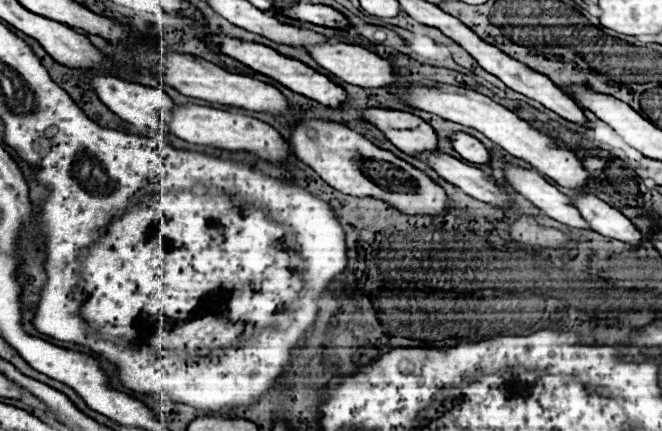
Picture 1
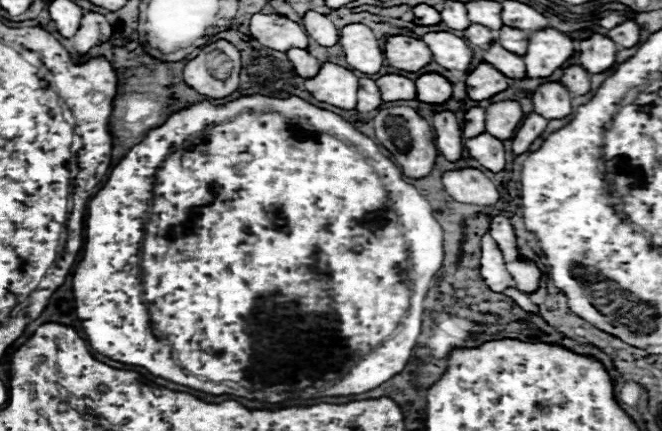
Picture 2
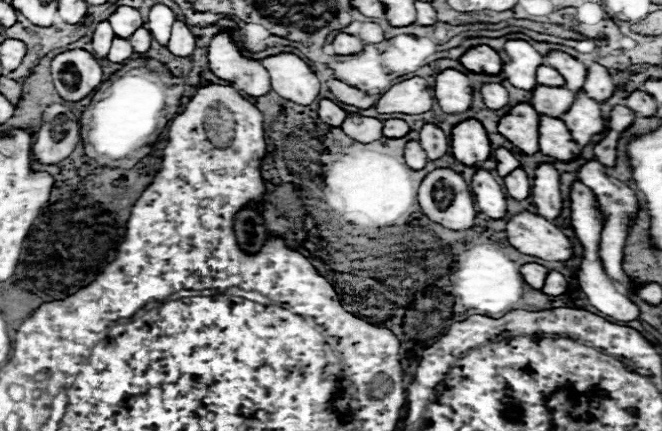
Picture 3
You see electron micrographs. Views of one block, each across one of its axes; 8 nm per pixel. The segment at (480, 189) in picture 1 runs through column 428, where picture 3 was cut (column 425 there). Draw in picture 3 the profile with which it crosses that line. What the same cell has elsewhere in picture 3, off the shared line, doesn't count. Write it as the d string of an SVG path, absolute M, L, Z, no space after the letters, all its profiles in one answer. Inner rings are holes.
M408 142L406 144L406 148L404 148L404 160L406 160L406 164L412 168L412 170L422 170L424 166L426 166L426 162L428 162L428 156L426 156L426 152L422 150L422 146L420 146L420 142Z

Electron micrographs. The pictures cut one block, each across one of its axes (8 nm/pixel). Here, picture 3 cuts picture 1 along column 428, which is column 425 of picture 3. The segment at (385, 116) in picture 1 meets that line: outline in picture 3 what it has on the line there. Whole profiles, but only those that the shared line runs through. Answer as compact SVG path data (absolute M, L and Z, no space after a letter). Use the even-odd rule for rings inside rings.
M424 124L424 128L420 130L420 144L426 150L426 154L430 156L430 160L442 158L448 150L446 134L434 124Z

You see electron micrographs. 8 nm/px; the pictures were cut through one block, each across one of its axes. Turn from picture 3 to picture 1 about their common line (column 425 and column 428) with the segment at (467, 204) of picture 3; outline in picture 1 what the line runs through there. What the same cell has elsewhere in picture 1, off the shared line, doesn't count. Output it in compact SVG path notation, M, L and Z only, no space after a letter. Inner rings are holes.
M316 118L304 120L292 128L288 146L298 160L308 164L326 184L330 184L342 194L358 198L364 196L380 198L410 216L412 214L438 216L446 208L450 208L444 190L438 184L434 184L422 170L396 158L392 152L374 146L362 134L350 130L344 124L322 122Z

